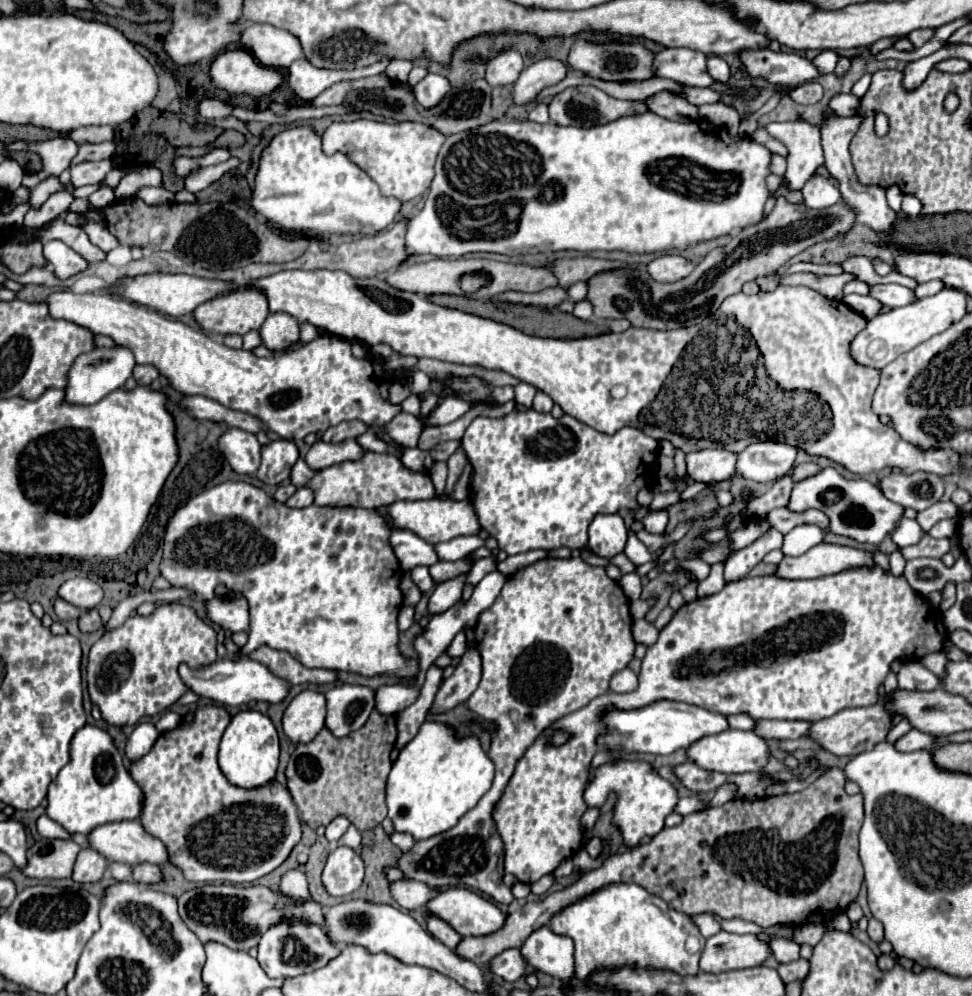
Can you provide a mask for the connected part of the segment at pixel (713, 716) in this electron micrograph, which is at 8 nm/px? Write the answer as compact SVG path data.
M660 700L656 704L648 704L632 712L620 712L616 708L610 708L604 720L608 724L608 734L600 738L598 744L608 746L612 754L618 754L622 748L628 752L672 754L676 750L690 748L694 742L698 742L704 736L712 736L728 730L728 720L724 714L710 712L706 708L684 704L684 702L670 702L670 700Z

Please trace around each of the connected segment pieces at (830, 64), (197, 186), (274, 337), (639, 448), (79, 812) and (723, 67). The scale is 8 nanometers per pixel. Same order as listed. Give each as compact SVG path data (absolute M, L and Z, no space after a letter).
M822 50L818 56L814 56L812 64L818 68L818 72L830 74L830 72L834 72L834 68L836 68L836 64L838 64L840 58L842 56L838 52L834 52L834 50Z
M230 158L224 164L216 164L214 166L199 169L184 179L184 188L192 193L199 192L220 179L224 172L228 172L230 168L236 168L240 164L238 158Z
M284 312L268 314L260 328L262 342L272 352L284 352L288 346L300 340L300 322Z
M534 408L524 412L512 410L504 418L474 418L464 432L462 448L474 468L470 496L478 520L506 554L554 550L562 546L570 550L584 548L588 542L588 524L596 514L616 514L620 508L636 508L638 490L656 480L654 462L658 456L658 442L638 428L620 428L616 434L608 436L568 414L556 420Z
M84 726L70 744L72 760L60 770L56 786L48 788L48 818L64 826L70 834L90 834L106 822L138 820L142 814L144 792L124 768L122 756L112 738L98 726Z
M710 56L708 58L708 74L718 80L718 82L728 82L730 78L730 68L720 56Z

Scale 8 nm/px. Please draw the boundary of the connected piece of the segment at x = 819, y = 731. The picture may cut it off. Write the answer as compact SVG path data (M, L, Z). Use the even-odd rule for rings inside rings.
M878 702L868 708L848 708L840 710L836 716L818 720L810 728L810 738L816 740L824 750L836 756L858 756L868 748L874 748L878 742L886 742L888 732L892 730L892 714L886 710L884 702Z

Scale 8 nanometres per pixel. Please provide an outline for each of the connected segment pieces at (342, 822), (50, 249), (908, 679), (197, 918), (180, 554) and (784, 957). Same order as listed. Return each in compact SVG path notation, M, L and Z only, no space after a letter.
M336 816L336 818L326 826L326 838L328 838L330 842L338 842L340 836L346 832L348 826L350 826L348 818L344 818L344 816Z
M60 240L44 242L44 258L46 258L46 264L60 280L76 276L90 266L90 262L82 254L78 254L76 250L72 250Z
M906 660L902 663L900 674L897 674L898 688L906 692L914 690L936 690L940 680L938 676L922 666L916 660Z
M204 884L190 892L184 892L178 898L178 912L186 924L196 924L192 930L196 936L206 942L220 942L232 950L248 952L250 948L258 946L260 936L280 924L286 922L288 926L304 922L326 926L326 918L322 914L322 906L314 900L294 900L292 896L284 896L278 890L266 886L234 886L234 884Z
M222 482L214 488L194 496L186 506L178 508L172 520L166 526L164 536L164 556L160 562L160 574L174 586L174 588L186 588L194 594L198 594L202 600L216 598L216 588L226 586L230 592L242 594L248 602L250 612L250 638L248 644L242 648L244 654L250 654L258 650L260 646L270 646L276 650L286 650L296 660L300 660L306 668L322 668L322 670L342 670L342 672L354 672L362 676L396 676L396 678L416 678L420 672L418 660L402 656L398 648L398 612L404 602L404 594L400 590L402 582L402 568L398 564L398 558L390 546L390 522L384 518L378 510L366 510L366 508L354 508L354 506L308 506L308 508L288 508L286 504L268 498L268 494L262 488L256 488L246 482Z
M772 940L772 952L774 952L774 958L782 964L794 962L800 958L800 944L792 940Z

